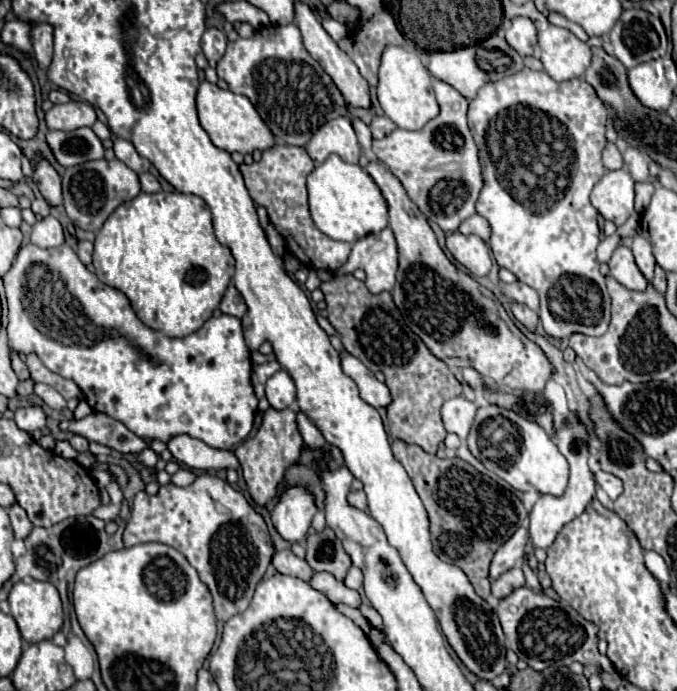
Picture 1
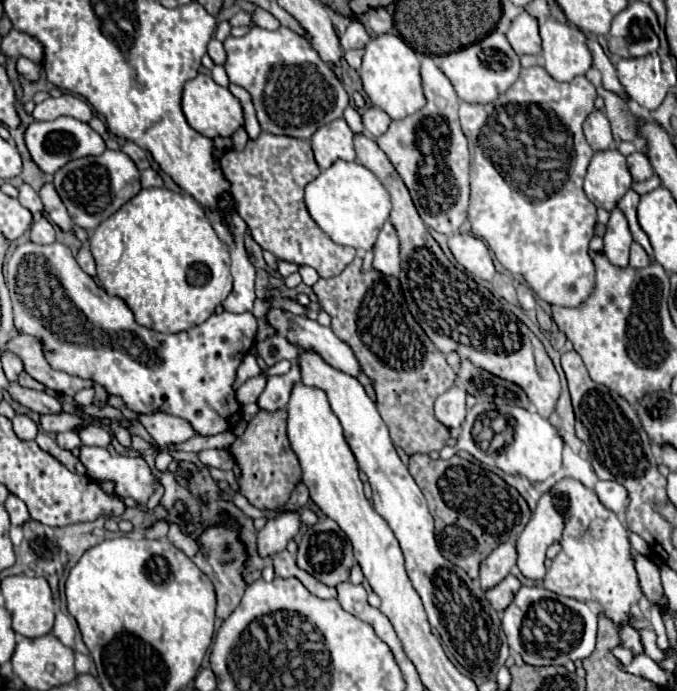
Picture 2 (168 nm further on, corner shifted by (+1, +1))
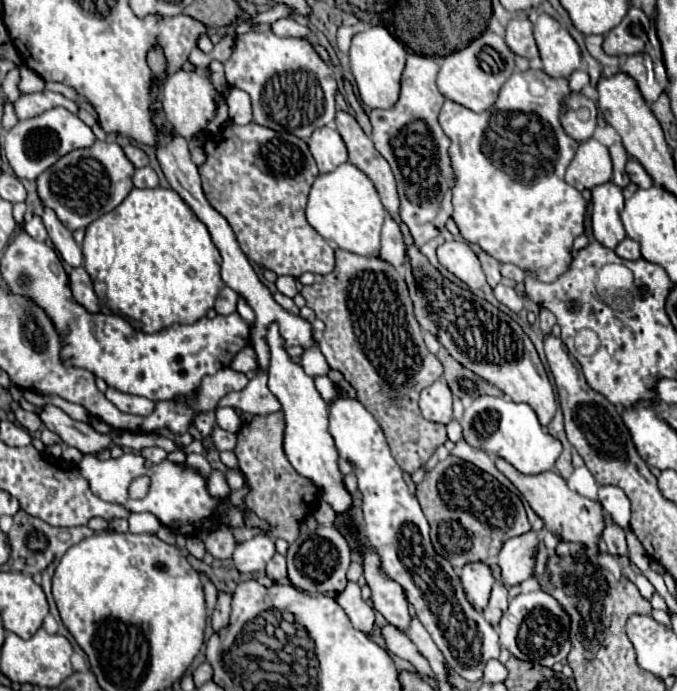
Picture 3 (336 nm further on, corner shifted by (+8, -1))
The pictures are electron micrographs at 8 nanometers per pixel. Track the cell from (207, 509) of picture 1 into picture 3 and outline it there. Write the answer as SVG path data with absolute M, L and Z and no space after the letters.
M220 592L218 594L216 610L212 612L212 626L214 626L214 630L218 632L220 626L226 626L228 624L228 618L230 618L230 596Z

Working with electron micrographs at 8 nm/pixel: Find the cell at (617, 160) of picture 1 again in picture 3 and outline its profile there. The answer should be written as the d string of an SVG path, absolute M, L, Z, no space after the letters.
M570 92L562 102L562 114L560 124L568 136L572 136L576 142L584 142L586 138L592 138L596 130L596 104L582 92Z

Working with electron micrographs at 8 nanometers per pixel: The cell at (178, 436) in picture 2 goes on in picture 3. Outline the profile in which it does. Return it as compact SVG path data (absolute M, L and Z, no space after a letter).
M110 386L106 390L106 398L114 406L118 406L118 410L128 412L128 414L150 414L150 410L154 410L152 400L142 398L142 396L134 396L134 394L126 394L126 392L120 392L120 390L110 388Z

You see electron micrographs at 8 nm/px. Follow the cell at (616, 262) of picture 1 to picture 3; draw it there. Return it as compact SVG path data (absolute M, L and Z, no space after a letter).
M612 180L592 188L592 230L594 238L606 248L614 248L626 238L620 208L624 208L624 192Z

